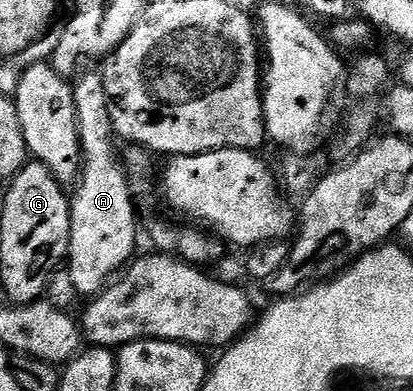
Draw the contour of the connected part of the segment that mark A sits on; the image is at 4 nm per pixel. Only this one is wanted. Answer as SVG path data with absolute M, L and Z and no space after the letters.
M100 73L83 75L75 80L72 88L77 128L80 130L82 166L78 178L80 188L70 195L70 245L66 270L74 280L77 296L91 297L98 294L117 272L127 267L138 250L136 207L132 204L134 192L121 156L118 151L116 155L116 147L112 144L114 132L104 76Z

